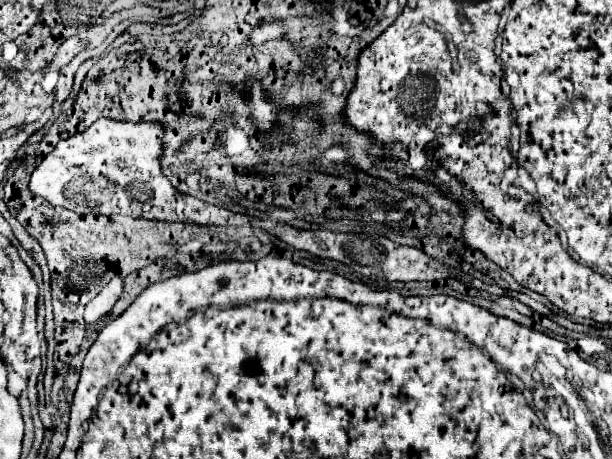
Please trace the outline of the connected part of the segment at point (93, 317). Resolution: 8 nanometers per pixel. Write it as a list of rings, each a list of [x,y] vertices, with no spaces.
[[[114,277],[88,305],[84,311],[84,321],[90,325],[94,321],[98,321],[100,317],[104,317],[106,313],[110,313],[110,309],[114,307],[114,303],[118,301],[122,293],[122,279]]]

